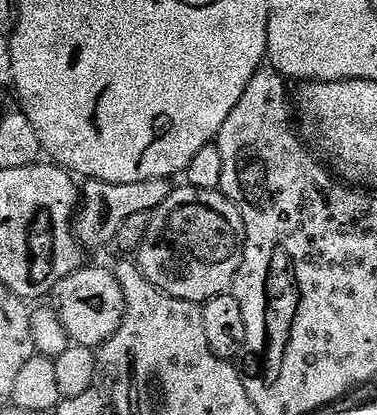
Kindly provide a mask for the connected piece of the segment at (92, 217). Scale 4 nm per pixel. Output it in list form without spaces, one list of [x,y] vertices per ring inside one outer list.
[[[88,179],[81,187],[81,206],[73,220],[76,239],[84,248],[103,247],[114,244],[117,229],[128,217],[136,213],[156,211],[173,190],[171,179],[154,179],[140,183],[106,183],[96,179]]]

